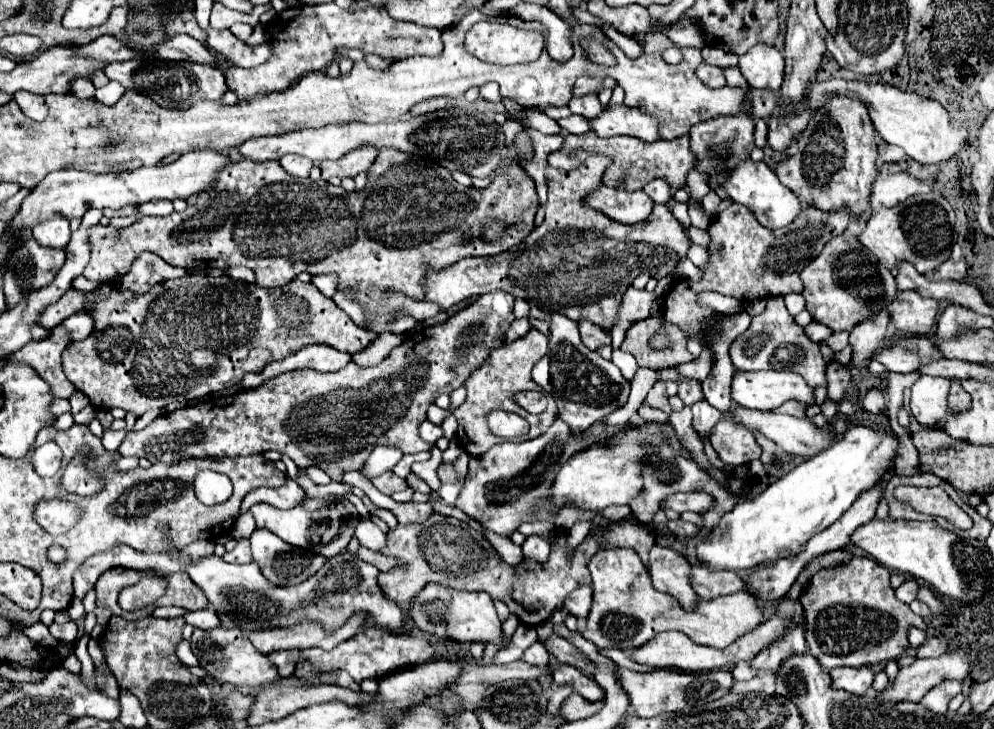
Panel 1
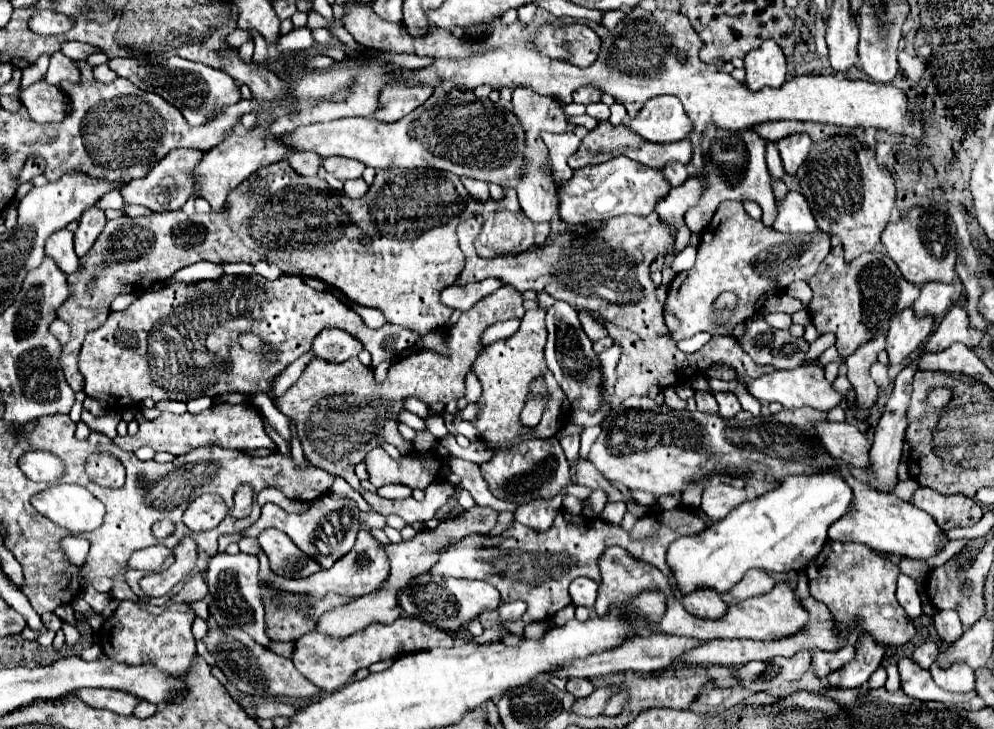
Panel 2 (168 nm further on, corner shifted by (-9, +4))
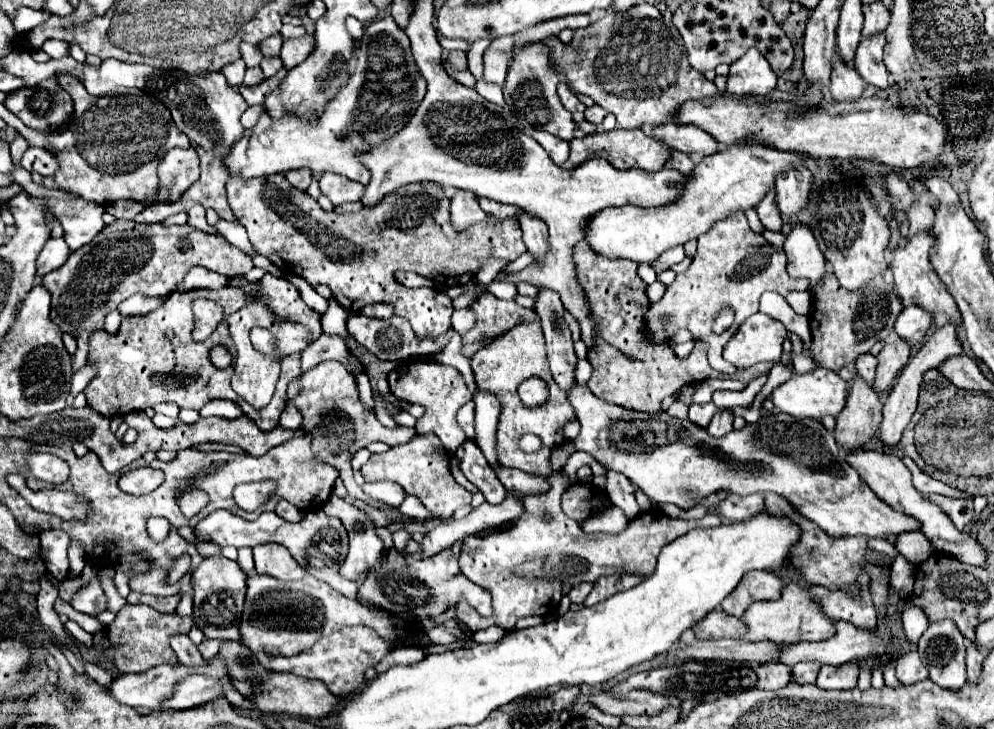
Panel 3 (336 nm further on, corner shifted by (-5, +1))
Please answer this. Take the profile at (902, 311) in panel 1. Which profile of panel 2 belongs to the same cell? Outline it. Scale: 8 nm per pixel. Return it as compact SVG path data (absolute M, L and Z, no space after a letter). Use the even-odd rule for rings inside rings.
M907 308L897 318L891 322L891 328L887 332L887 356L889 364L901 364L905 358L909 358L913 352L917 352L925 340L933 332L935 320L925 316L925 318L915 318L913 310Z

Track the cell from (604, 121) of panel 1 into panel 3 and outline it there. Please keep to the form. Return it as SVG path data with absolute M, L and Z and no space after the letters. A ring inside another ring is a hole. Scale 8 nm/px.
M677 123L657 125L653 129L653 137L657 137L661 143L669 145L671 149L677 149L683 153L703 151L705 155L711 155L711 153L719 151L719 143L707 131L703 131L695 125L677 125Z

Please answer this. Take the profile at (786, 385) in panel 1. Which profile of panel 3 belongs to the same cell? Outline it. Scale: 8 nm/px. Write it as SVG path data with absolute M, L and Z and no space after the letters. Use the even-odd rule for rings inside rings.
M817 367L815 371L803 375L793 375L791 379L775 387L769 395L769 399L779 411L793 417L815 417L815 419L821 419L825 415L833 415L833 417L839 415L843 411L845 397L847 397L847 383L835 371L823 367Z

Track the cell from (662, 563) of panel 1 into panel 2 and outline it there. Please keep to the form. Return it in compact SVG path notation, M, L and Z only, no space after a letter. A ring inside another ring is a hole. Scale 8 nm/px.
M695 590L689 596L683 596L683 606L689 614L707 618L707 620L719 620L727 612L727 604L721 600L721 596L715 590Z

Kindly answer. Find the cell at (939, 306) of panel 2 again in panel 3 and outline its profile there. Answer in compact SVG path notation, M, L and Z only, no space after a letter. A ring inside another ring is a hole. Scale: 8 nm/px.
M909 305L897 317L895 333L899 337L905 337L911 345L919 345L925 339L927 329L931 327L931 321L933 321L933 315L929 311L925 311L919 305Z

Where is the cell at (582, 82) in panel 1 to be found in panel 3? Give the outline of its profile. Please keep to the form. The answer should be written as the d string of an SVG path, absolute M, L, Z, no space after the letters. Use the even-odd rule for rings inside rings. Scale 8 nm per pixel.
M559 83L559 87L557 87L557 93L559 93L559 97L561 97L561 103L565 105L565 109L567 111L571 111L571 113L575 113L575 111L585 111L587 107L579 101L579 97L575 95L575 93L571 93L571 89L567 89L567 85L563 85L563 83Z

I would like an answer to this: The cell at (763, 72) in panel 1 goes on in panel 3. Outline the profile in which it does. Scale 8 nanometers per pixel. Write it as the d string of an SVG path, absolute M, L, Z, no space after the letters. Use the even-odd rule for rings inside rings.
M749 49L729 69L727 91L733 95L767 95L775 89L775 85L777 75L773 73L769 61L757 49Z

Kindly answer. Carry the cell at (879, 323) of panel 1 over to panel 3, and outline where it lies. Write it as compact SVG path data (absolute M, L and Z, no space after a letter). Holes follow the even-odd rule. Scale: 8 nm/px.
M855 375L845 409L837 415L835 439L847 449L865 447L871 437L877 433L881 421L881 399L879 393L863 381L861 375Z

